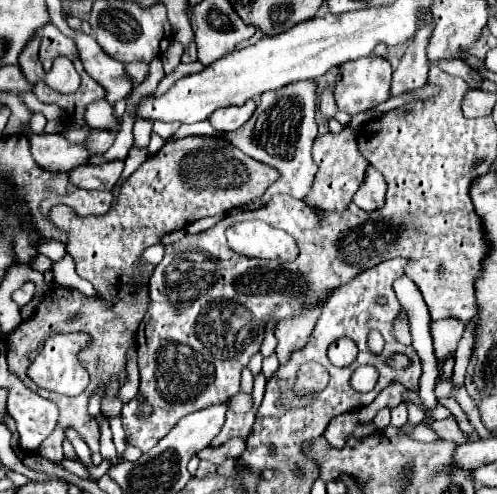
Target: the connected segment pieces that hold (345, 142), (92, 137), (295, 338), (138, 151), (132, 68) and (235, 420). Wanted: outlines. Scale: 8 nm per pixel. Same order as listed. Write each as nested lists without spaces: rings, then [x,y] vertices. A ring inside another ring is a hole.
[[[343,128],[339,134],[327,132],[316,139],[312,148],[312,157],[317,164],[317,176],[313,180],[312,190],[305,200],[307,206],[319,210],[335,210],[343,212],[343,208],[353,200],[353,194],[364,180],[369,165],[357,147],[358,132]]]
[[[91,128],[89,136],[87,136],[87,150],[91,154],[103,154],[106,152],[115,140],[115,134],[111,130],[99,130],[99,128]]]
[[[315,308],[311,312],[303,312],[303,316],[295,316],[295,320],[283,320],[283,324],[277,324],[275,354],[279,358],[279,364],[287,364],[291,354],[301,350],[307,344],[311,332],[313,332],[313,326],[319,318],[319,310],[321,308]]]
[[[131,148],[129,156],[125,158],[125,170],[123,170],[121,180],[125,180],[127,176],[131,176],[145,160],[147,160],[147,148]]]
[[[133,62],[133,64],[129,64],[129,76],[131,76],[133,86],[135,86],[135,84],[141,84],[141,82],[147,78],[147,74],[149,74],[147,64],[143,64],[143,62]]]
[[[229,410],[227,412],[227,420],[225,420],[225,424],[223,424],[223,428],[217,434],[217,438],[215,438],[213,444],[223,444],[223,442],[227,442],[233,436],[247,436],[251,432],[253,420],[255,420],[255,414],[253,412],[235,414],[235,412]]]

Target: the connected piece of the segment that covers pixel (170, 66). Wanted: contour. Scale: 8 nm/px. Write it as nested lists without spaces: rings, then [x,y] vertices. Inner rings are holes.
[[[177,41],[171,42],[168,50],[163,54],[162,60],[165,74],[170,74],[176,65],[181,62],[181,56],[184,52],[183,46]]]

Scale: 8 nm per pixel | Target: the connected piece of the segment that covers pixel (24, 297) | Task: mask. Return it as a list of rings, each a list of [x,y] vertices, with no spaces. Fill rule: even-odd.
[[[25,282],[19,290],[13,292],[13,300],[17,302],[17,306],[23,306],[33,298],[33,294],[35,294],[35,284],[33,282]]]

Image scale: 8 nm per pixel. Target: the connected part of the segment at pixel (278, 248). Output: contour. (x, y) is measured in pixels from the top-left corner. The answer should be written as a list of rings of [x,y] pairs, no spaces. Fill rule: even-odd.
[[[261,220],[231,226],[227,230],[227,240],[231,250],[249,258],[295,260],[299,256],[299,248],[291,234],[271,228]]]

